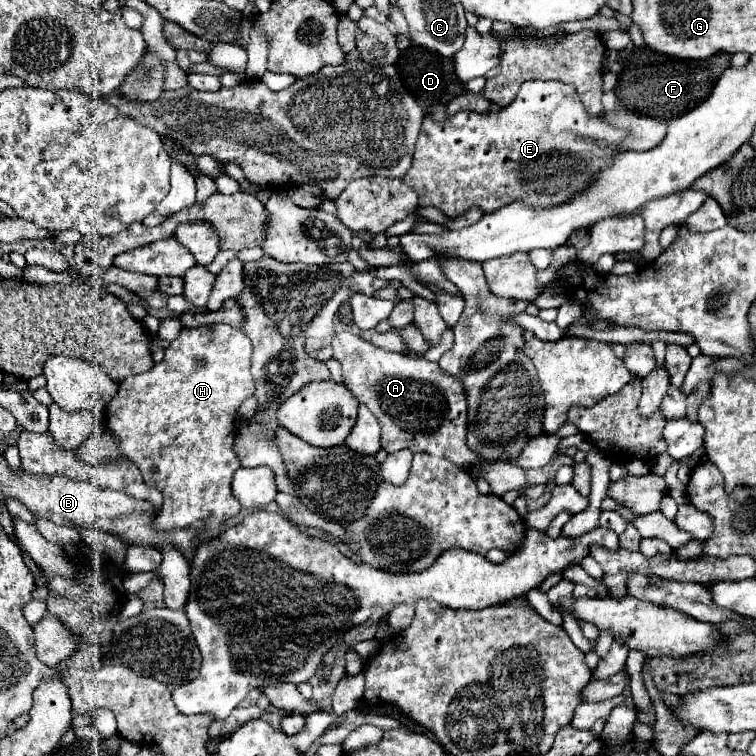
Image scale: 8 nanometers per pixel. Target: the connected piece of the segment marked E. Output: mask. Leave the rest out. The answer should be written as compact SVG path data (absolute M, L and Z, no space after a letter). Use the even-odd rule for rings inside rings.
M530 80L524 82L512 106L506 106L498 112L458 112L456 116L446 118L440 124L426 118L416 142L412 168L404 176L404 182L408 182L408 186L416 190L418 206L440 208L450 218L462 216L472 206L478 206L488 214L516 200L522 200L532 208L552 208L570 202L580 192L584 192L584 188L588 188L596 180L596 174L604 166L608 166L608 162L618 152L622 152L618 150L618 146L626 136L628 130L620 130L608 124L604 114L586 114L572 86L564 82Z

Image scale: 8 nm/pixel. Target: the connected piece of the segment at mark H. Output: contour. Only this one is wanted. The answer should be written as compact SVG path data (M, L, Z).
M214 324L210 328L184 328L182 334L168 346L164 360L154 364L146 374L126 378L116 396L110 400L106 426L118 438L122 452L140 468L144 482L162 492L162 510L156 516L158 530L188 528L194 520L208 522L210 530L204 538L218 538L226 520L234 518L242 506L232 498L232 474L240 462L232 450L234 420L238 406L254 394L254 378L250 374L252 342L242 332L228 324Z

